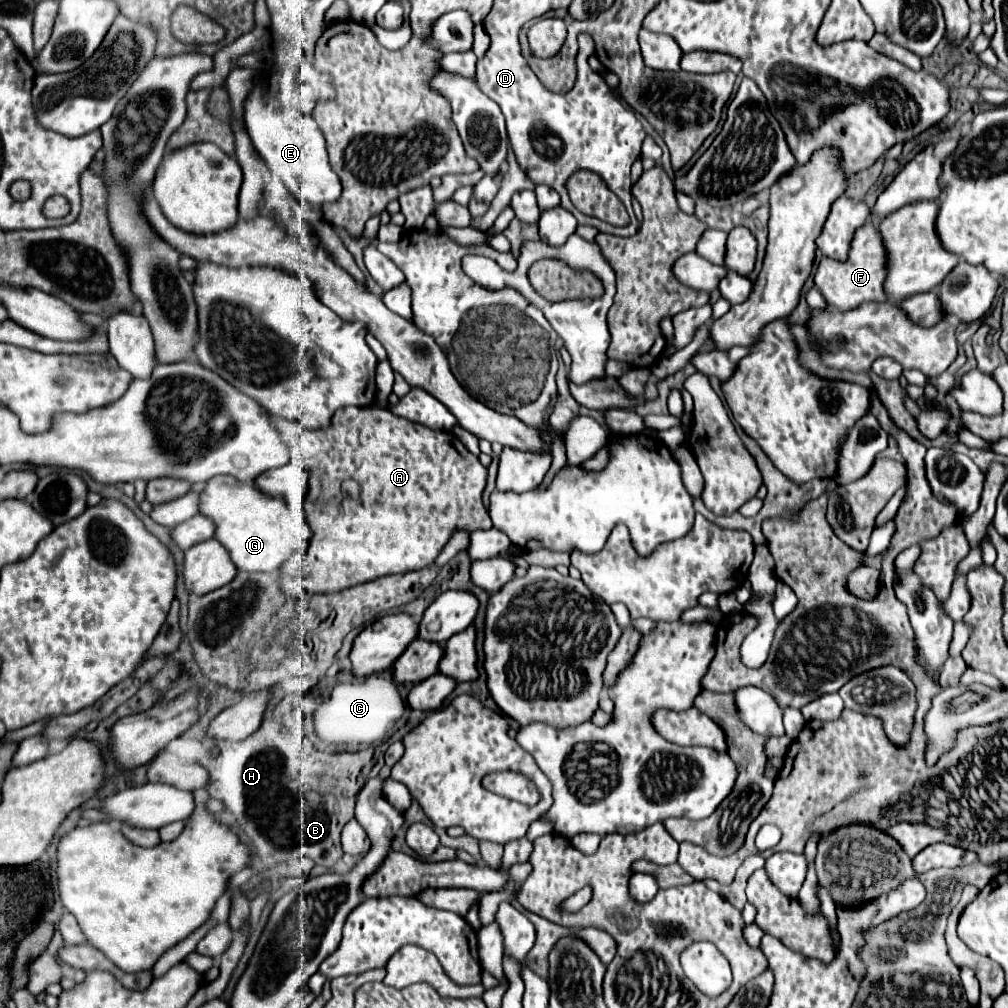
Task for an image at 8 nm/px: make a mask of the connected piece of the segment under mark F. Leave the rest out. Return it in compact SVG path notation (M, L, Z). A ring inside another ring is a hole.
M865 223L863 227L859 227L855 231L851 249L849 249L849 257L845 261L839 259L831 259L831 257L823 257L817 273L815 273L815 285L821 291L821 295L825 297L829 307L837 307L839 311L847 311L847 309L855 309L857 305L865 303L865 301L885 301L885 293L883 293L883 279L885 279L885 249L883 249L883 241L879 241L879 231L871 225Z

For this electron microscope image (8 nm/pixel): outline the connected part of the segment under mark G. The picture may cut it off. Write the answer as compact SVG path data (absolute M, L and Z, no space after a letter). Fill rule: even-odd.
M229 475L211 477L205 483L203 491L199 493L199 513L215 523L213 539L225 545L231 561L239 571L273 573L295 549L307 549L307 541L311 537L305 513L301 513L293 523L283 499L267 497L251 483L239 483Z

